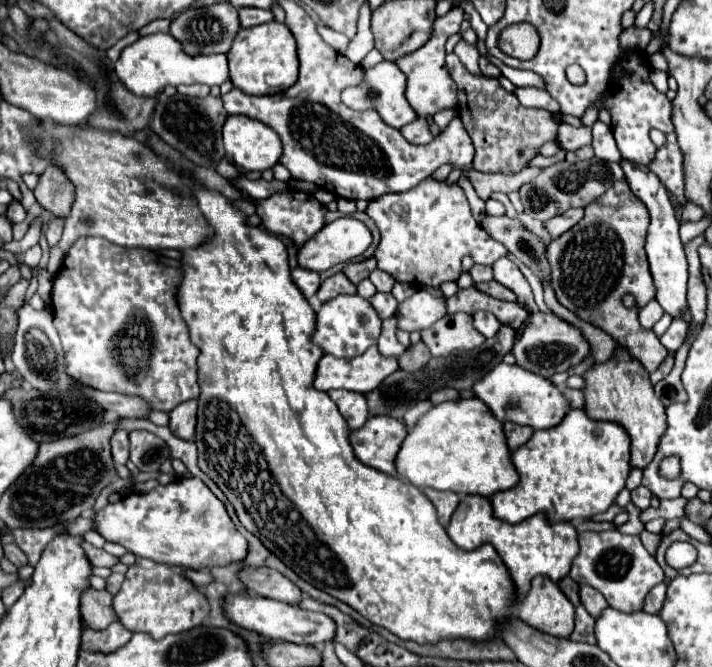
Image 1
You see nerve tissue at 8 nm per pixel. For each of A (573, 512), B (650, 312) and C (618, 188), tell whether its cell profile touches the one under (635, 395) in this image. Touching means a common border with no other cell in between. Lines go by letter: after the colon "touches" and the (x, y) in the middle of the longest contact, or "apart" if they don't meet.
A: touches (617, 425)
B: apart
C: touches (634, 359)

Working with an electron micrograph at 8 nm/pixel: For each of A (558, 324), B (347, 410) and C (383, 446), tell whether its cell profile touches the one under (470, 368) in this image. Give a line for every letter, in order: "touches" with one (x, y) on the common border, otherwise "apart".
A: touches (513, 342)
B: touches (367, 405)
C: touches (388, 415)

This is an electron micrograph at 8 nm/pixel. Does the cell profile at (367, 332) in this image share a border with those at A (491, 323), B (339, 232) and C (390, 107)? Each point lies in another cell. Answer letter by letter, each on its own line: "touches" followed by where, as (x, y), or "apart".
A: apart
B: apart
C: apart

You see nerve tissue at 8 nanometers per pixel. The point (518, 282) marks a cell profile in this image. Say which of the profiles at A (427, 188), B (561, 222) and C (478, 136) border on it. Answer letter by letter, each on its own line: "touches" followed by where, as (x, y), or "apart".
A: touches (499, 258)
B: apart
C: apart

